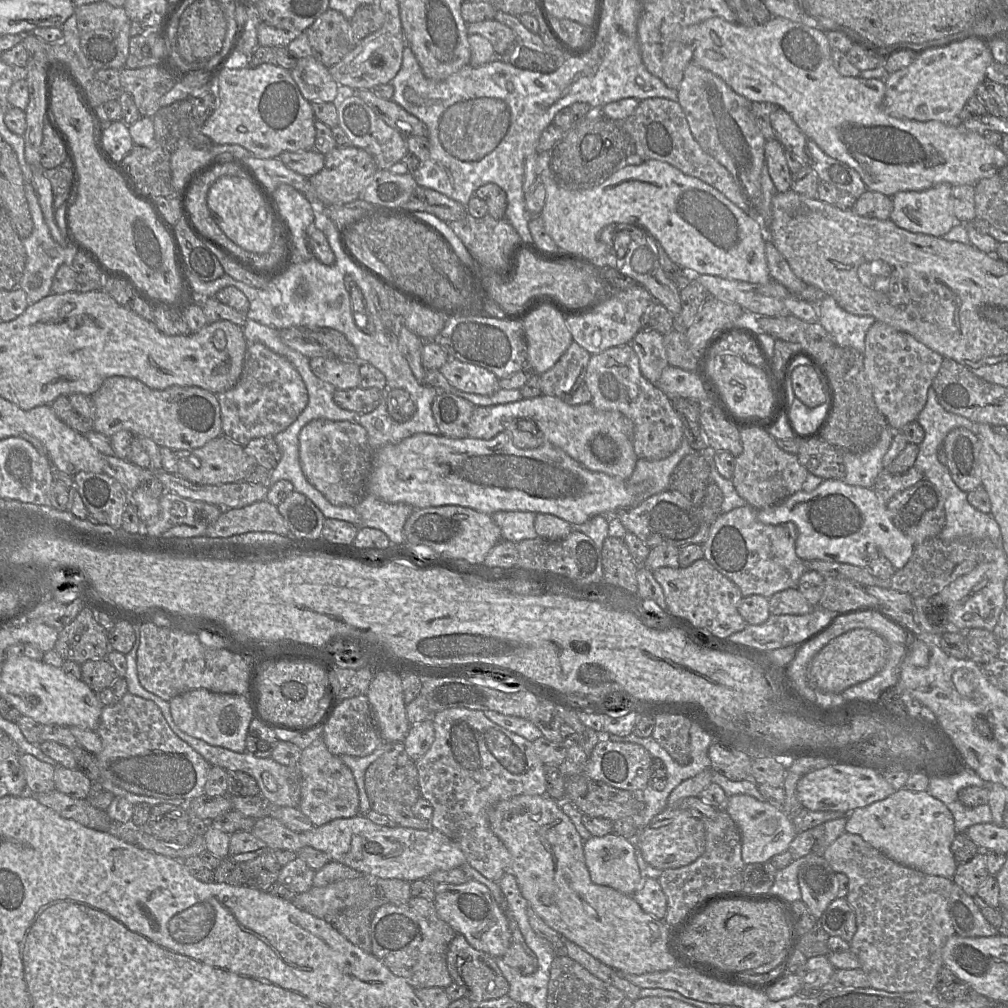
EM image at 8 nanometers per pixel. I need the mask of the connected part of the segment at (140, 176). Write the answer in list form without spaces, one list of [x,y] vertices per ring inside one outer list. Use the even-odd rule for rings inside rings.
[[[134,145],[121,164],[142,193],[152,197],[177,197],[172,187],[171,154],[160,146],[148,149]]]

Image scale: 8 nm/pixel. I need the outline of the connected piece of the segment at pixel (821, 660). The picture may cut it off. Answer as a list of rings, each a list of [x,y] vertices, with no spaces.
[[[854,629],[832,640],[814,656],[808,667],[808,684],[821,692],[839,694],[875,676],[887,658],[888,644],[881,636],[869,629]]]

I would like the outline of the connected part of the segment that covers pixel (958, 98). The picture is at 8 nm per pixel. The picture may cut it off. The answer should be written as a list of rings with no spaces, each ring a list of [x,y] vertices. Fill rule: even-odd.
[[[967,37],[952,44],[929,49],[907,67],[888,76],[882,109],[897,119],[920,122],[956,123],[958,116],[977,87],[986,78],[986,70],[994,61],[987,37]]]

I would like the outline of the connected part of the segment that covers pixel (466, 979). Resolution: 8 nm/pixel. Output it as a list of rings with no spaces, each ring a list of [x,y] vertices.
[[[456,934],[450,942],[446,963],[453,981],[464,988],[464,996],[470,1001],[486,1001],[507,995],[509,983],[491,955],[473,948],[462,934]]]

